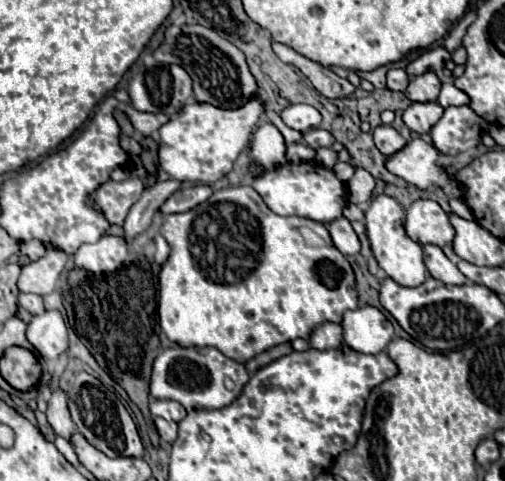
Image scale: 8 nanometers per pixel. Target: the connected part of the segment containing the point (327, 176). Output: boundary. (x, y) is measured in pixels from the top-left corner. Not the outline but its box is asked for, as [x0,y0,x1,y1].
[252,162,348,224]

